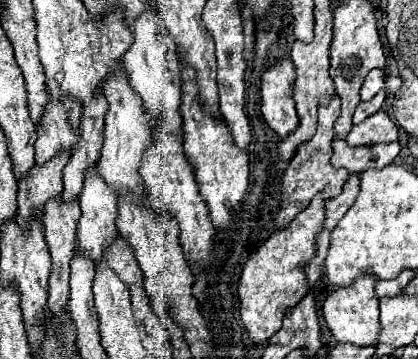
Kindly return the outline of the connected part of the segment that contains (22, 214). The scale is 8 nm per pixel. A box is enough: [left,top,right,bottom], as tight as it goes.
[17,151,69,227]

